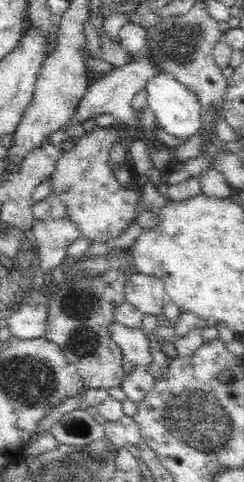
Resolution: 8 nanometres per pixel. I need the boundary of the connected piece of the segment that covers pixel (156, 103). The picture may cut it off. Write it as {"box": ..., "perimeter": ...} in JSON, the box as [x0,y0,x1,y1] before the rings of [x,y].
{"box":[144,73,201,142],"perimeter":[[[156,73],[144,84],[147,92],[149,109],[153,112],[155,123],[162,127],[168,135],[184,142],[194,134],[198,134],[201,124],[201,109],[195,100],[182,85],[174,81],[170,75]]]}

